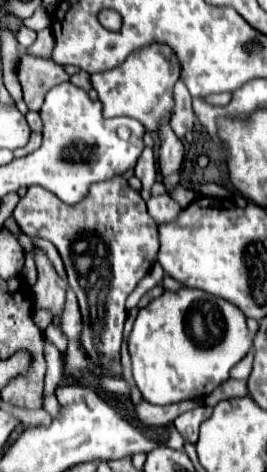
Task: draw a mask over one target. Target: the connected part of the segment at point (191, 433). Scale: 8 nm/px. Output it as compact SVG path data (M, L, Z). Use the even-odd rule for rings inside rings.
M199 405L195 407L193 411L187 411L183 415L179 415L175 419L175 427L179 429L179 433L183 435L185 441L189 443L197 443L199 439L199 425L211 417L211 411L213 407L205 407L205 405Z

